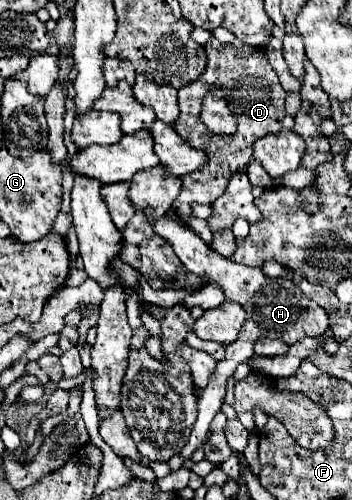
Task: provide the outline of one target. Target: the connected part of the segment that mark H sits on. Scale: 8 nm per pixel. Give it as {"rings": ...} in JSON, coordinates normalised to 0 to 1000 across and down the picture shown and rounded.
{"rings":[[[412,428],[429,456],[440,456],[440,468],[452,468],[457,476],[469,476],[497,508],[509,512],[509,520],[526,528],[531,540],[543,540],[548,548],[582,552],[594,564],[622,564],[639,580],[639,596],[651,604],[673,604],[696,616],[702,636],[690,648],[690,660],[679,668],[679,676],[656,688],[645,688],[639,696],[639,720],[616,724],[616,740],[599,752],[594,772],[565,788],[565,832],[560,844],[548,848],[543,872],[531,892],[509,904],[514,916],[537,920],[543,908],[577,888],[588,864],[594,864],[594,848],[605,840],[605,832],[628,820],[634,796],[639,796],[639,768],[645,756],[662,752],[668,736],[679,724],[707,720],[724,704],[719,704],[719,688],[730,676],[798,676],[810,680],[821,692],[872,676],[872,672],[912,672],[929,652],[935,652],[935,628],[889,600],[878,600],[872,592],[861,592],[855,576],[815,556],[764,556],[747,548],[741,536],[707,536],[690,528],[662,524],[656,516],[639,516],[616,504],[605,504],[548,460],[537,460],[531,452],[509,452],[509,444],[486,444],[486,436],[463,432],[463,436],[429,436],[429,428]]]}

